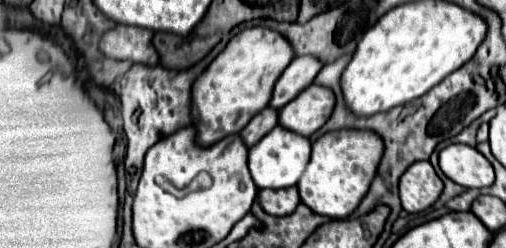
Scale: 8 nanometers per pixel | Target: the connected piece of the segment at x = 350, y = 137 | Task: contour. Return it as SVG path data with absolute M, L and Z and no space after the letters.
M336 130L326 132L312 144L312 158L298 182L300 200L312 210L328 218L346 218L366 196L370 182L382 158L384 144L370 130Z

